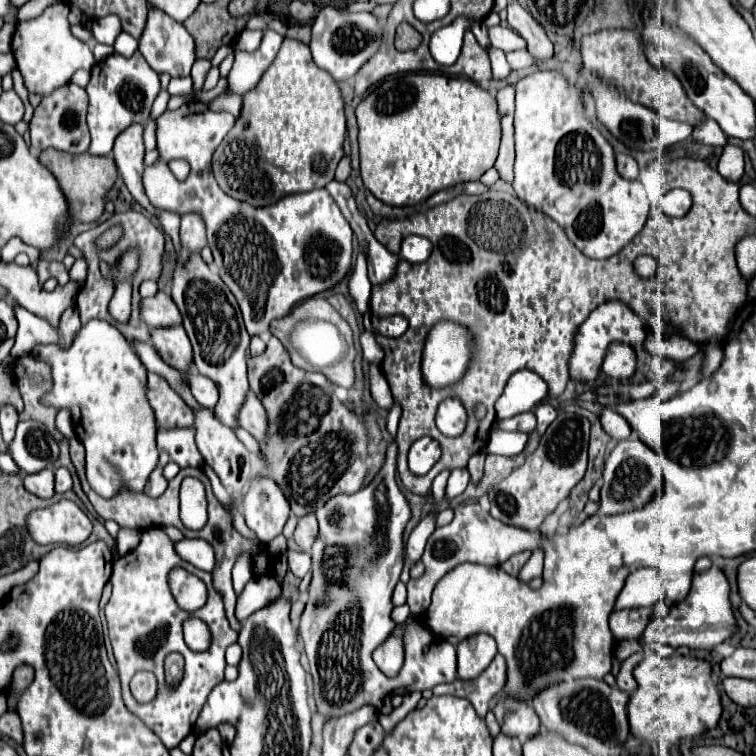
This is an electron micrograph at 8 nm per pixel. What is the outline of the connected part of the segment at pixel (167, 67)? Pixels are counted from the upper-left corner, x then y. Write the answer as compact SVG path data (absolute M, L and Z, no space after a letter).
M149 8L149 20L147 20L147 26L145 26L145 32L139 40L139 52L145 56L145 60L149 62L149 66L155 70L155 72L167 72L171 76L189 76L191 72L191 66L195 64L197 60L197 54L195 54L195 40L193 36L185 30L183 24L175 22L173 18L165 16L163 12L157 12L153 8Z

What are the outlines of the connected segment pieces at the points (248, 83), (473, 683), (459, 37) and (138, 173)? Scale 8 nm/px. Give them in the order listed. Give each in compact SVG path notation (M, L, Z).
M265 30L263 34L263 42L257 48L257 52L235 52L235 64L227 76L227 90L225 94L239 94L245 96L249 90L253 90L263 72L271 66L271 62L275 60L279 48L281 48L283 36L275 30Z
M497 654L493 658L493 664L489 664L489 668L477 676L475 680L455 680L451 684L439 684L433 688L435 696L441 694L451 694L451 696L461 696L467 698L475 712L485 718L485 714L489 712L489 704L493 700L493 696L497 692L501 692L501 688L505 686L505 678L507 678L507 664L505 658L501 654Z
M459 16L455 18L455 22L451 26L439 28L433 36L431 36L431 56L443 64L443 66L451 66L455 64L455 60L459 58L461 52L461 44L463 44L463 34L471 30L477 38L477 42L483 48L489 48L489 36L487 36L487 26L475 18L469 16Z
M133 124L133 128L127 128L117 136L113 146L113 158L117 160L117 168L125 180L125 186L129 188L131 196L153 216L157 216L157 208L149 202L145 190L143 190L143 170L145 170L145 146L143 146L143 128Z

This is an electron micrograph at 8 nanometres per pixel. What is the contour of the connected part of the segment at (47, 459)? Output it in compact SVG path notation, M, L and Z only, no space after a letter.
M29 420L17 424L17 434L9 446L9 452L21 472L37 474L55 464L59 458L59 444L53 436L49 436L45 424Z

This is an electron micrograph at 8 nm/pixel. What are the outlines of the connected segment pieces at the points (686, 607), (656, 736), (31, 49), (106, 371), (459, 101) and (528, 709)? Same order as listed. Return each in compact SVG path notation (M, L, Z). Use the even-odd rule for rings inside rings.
M711 566L703 574L695 574L687 598L683 602L675 604L667 618L653 618L647 624L647 628L645 628L645 632L643 632L643 636L639 640L623 640L623 642L619 642L619 646L615 650L615 658L619 662L623 662L633 652L645 650L645 646L653 644L653 642L667 644L671 648L687 646L691 650L713 652L719 644L733 638L737 634L737 630L739 630L729 596L731 596L731 586L729 586L729 580L727 580L727 576L723 574L723 570L719 566Z
M647 654L633 670L633 676L637 690L627 704L631 736L647 744L653 754L669 754L673 746L697 738L719 724L723 712L721 696L711 680L711 666L707 662L683 656L661 658L659 654Z
M57 2L45 8L41 16L17 24L17 30L11 42L11 52L25 78L27 90L33 94L49 96L57 88L69 84L77 70L91 70L97 64L91 46L77 40L71 34L67 16L69 16L69 6L63 2Z
M91 320L77 332L69 350L61 350L57 346L35 346L31 352L51 364L53 390L43 402L57 410L71 410L75 432L85 448L86 477L91 488L106 499L117 496L123 488L129 492L143 492L153 468L157 466L159 450L155 444L155 416L145 400L145 368L131 344L109 322Z
M399 74L377 84L357 106L359 154L363 184L385 204L413 206L425 202L439 190L479 180L497 160L501 142L501 120L497 100L467 78L443 74Z
M503 696L495 706L493 714L497 722L501 724L501 730L507 736L515 736L521 742L525 742L529 736L535 736L539 732L539 720L533 712L533 706L525 700L519 700L513 696Z

